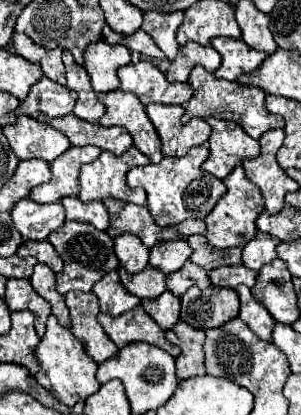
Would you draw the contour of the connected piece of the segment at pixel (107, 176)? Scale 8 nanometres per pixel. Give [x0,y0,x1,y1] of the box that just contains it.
[79,147,151,203]

